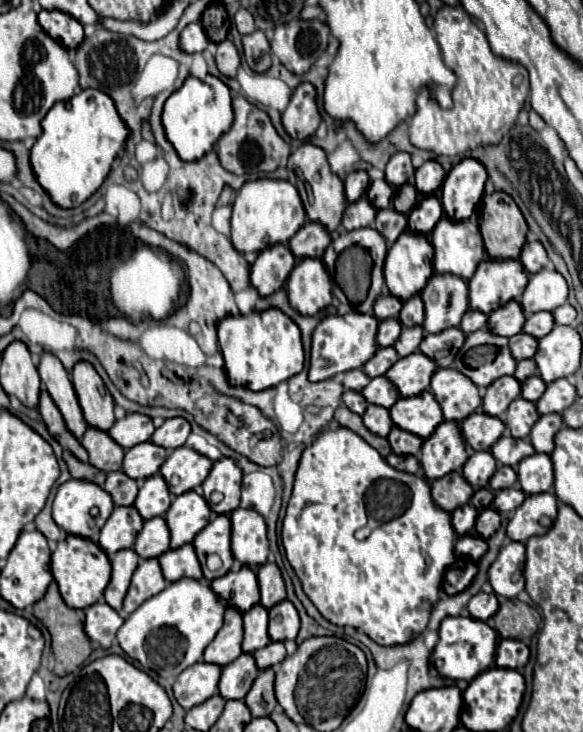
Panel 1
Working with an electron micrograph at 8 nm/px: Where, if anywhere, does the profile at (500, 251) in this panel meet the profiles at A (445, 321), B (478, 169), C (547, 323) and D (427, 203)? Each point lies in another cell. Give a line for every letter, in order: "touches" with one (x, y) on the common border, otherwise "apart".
A: apart
B: touches (479, 205)
C: apart
D: apart

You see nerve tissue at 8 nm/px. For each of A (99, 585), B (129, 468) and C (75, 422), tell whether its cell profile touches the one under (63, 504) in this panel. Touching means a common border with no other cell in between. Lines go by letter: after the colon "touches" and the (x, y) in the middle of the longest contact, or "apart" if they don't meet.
A: touches (83, 538)
B: apart
C: apart

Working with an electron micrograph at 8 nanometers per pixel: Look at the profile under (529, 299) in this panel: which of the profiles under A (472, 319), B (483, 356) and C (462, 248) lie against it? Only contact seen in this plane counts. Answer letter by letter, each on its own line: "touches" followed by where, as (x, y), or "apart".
A: apart
B: apart
C: apart

